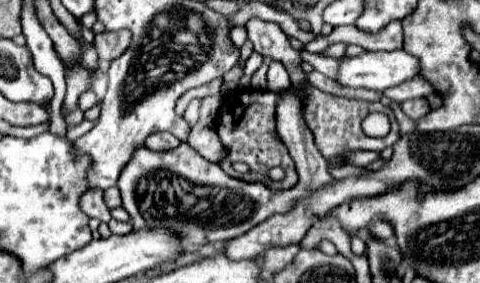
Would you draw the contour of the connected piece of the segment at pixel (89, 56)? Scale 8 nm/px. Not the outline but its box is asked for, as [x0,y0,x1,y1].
[79,39,97,69]

